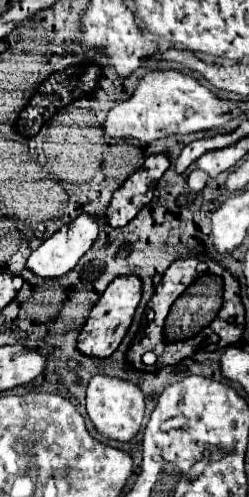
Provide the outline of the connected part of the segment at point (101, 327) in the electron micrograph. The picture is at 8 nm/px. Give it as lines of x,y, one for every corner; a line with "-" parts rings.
137,276
115,278
91,308
91,314
77,336
77,350
89,358
109,358
121,344
125,332
129,330
139,300
141,300
141,280

